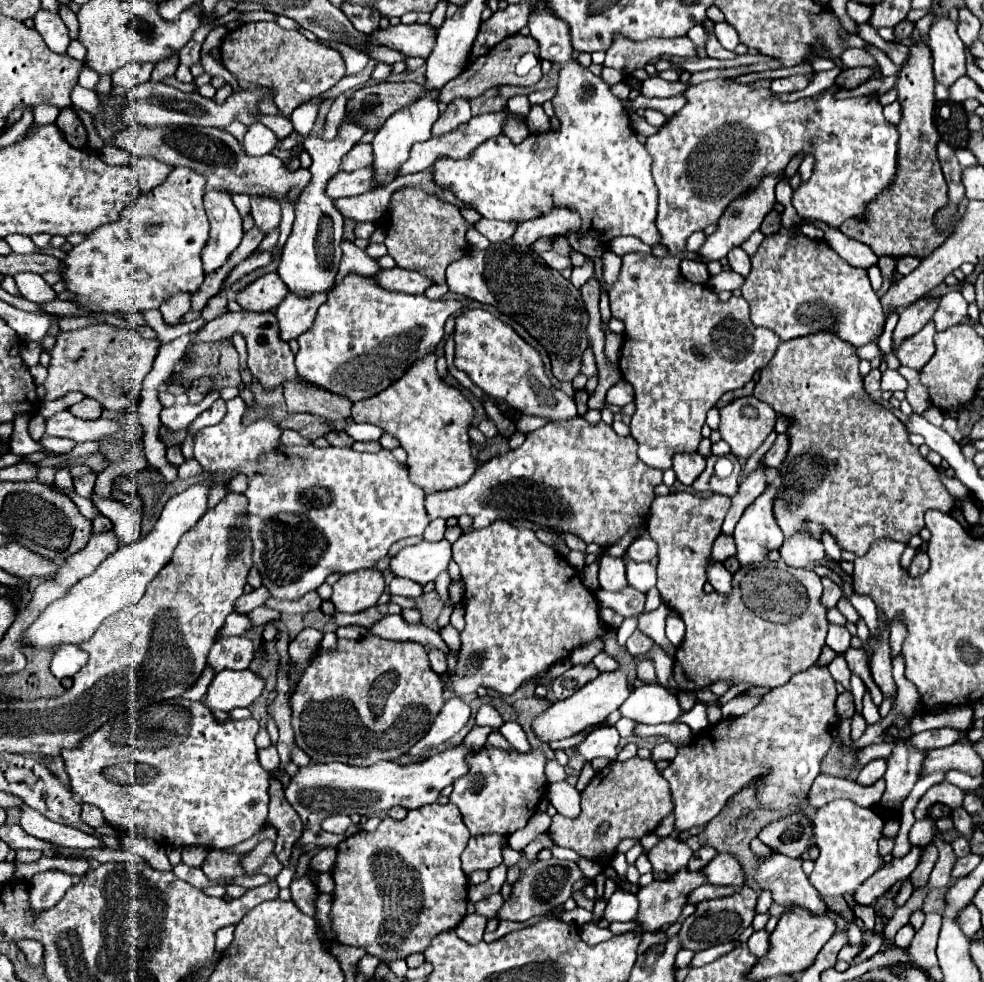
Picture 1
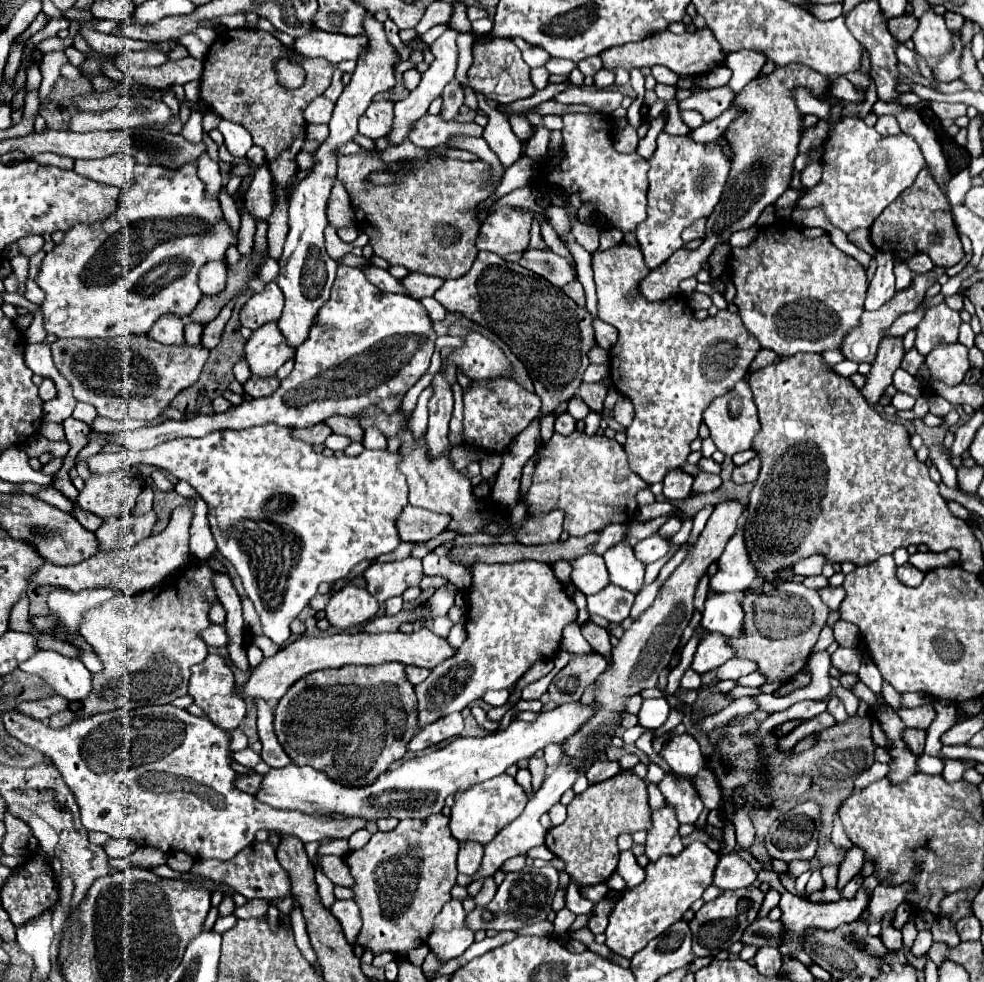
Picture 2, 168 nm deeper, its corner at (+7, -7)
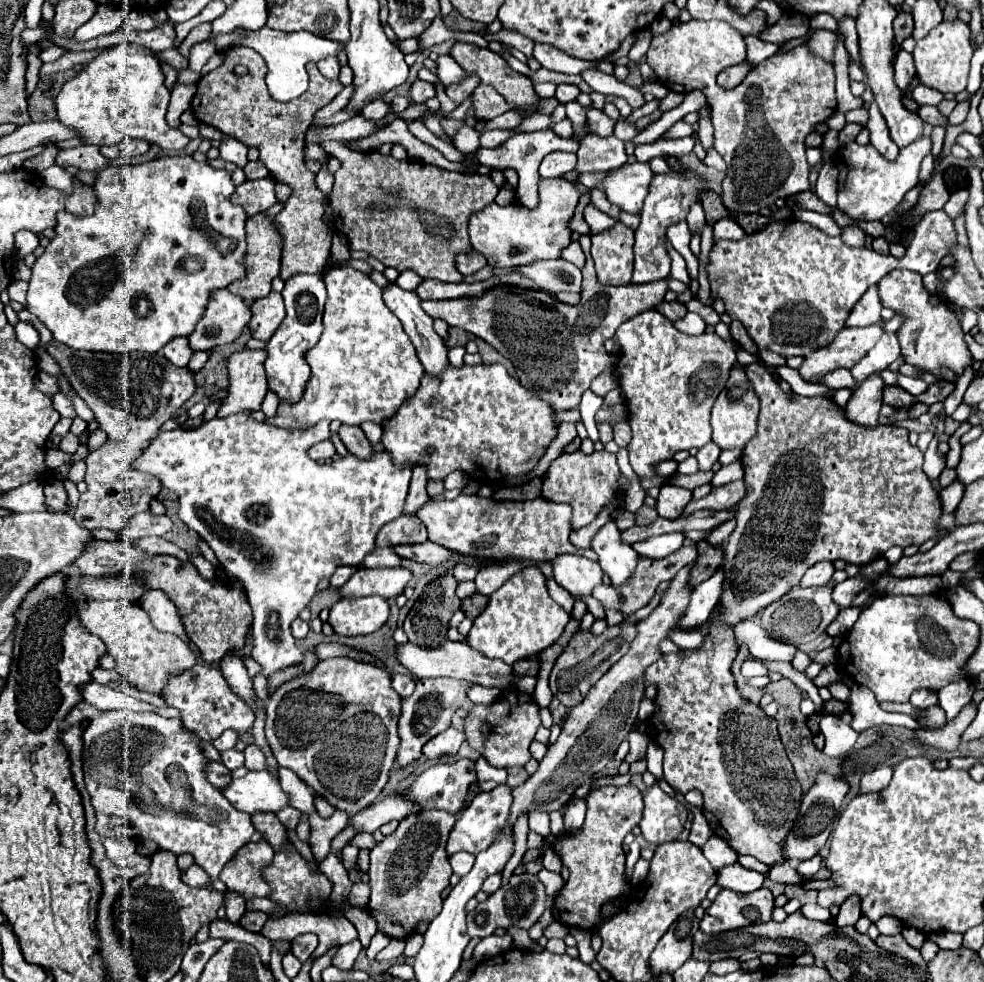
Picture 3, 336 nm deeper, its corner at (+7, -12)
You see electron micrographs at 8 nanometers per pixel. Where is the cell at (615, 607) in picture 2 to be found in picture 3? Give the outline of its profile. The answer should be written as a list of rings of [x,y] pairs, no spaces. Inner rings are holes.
[[[599,584],[599,586],[591,592],[591,596],[597,598],[597,600],[601,600],[605,608],[615,608],[615,610],[621,608],[621,596],[619,596],[619,592],[617,592],[613,586],[603,586],[603,584]]]

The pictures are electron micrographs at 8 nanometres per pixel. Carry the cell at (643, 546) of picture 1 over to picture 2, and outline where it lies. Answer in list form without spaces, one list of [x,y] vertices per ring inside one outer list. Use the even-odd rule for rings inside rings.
[[[651,535],[643,541],[639,541],[633,547],[633,551],[635,551],[637,559],[647,565],[647,563],[653,563],[653,561],[657,561],[669,553],[669,541],[663,539],[661,535]]]

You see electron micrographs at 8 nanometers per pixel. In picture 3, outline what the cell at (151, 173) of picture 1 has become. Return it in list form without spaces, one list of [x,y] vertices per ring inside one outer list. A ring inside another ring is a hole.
[[[77,146],[77,148],[69,148],[69,150],[59,150],[57,158],[55,158],[57,166],[77,166],[81,170],[91,170],[91,172],[101,172],[109,160],[105,156],[101,156],[97,146]]]

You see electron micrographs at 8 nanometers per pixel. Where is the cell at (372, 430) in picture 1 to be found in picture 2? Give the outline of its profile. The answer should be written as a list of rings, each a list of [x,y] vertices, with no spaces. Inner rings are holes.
[[[337,433],[329,435],[327,441],[325,441],[325,447],[333,449],[333,451],[343,451],[343,449],[347,449],[349,445],[351,445],[351,439],[345,437],[345,435],[337,435]]]

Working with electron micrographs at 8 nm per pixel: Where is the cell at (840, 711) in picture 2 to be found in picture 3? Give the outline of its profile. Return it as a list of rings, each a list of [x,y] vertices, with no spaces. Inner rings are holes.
[[[833,714],[823,716],[819,722],[819,728],[821,728],[821,734],[825,736],[823,752],[831,758],[845,758],[859,736],[853,728],[849,728],[845,722],[841,722]]]

